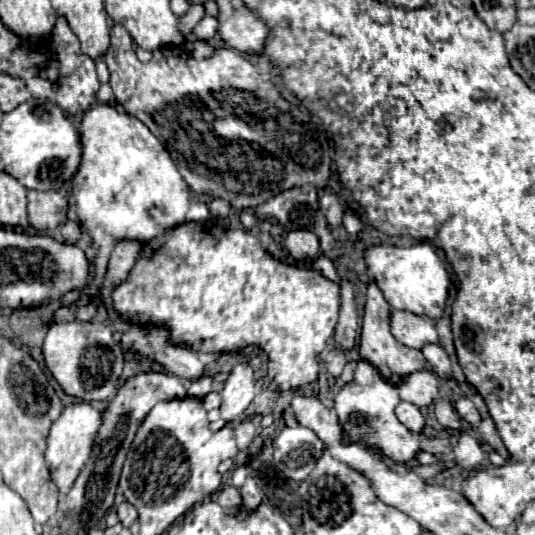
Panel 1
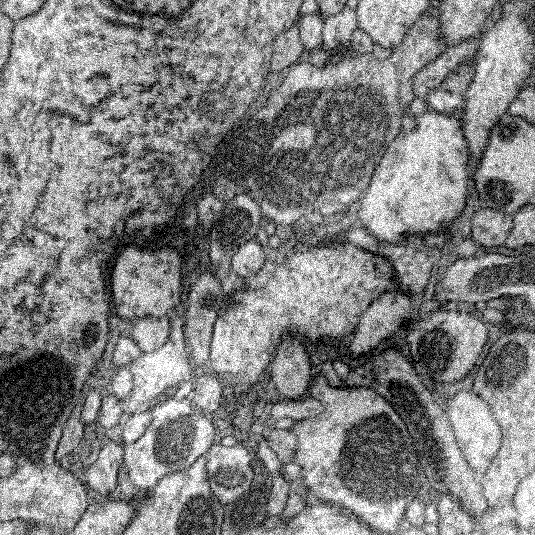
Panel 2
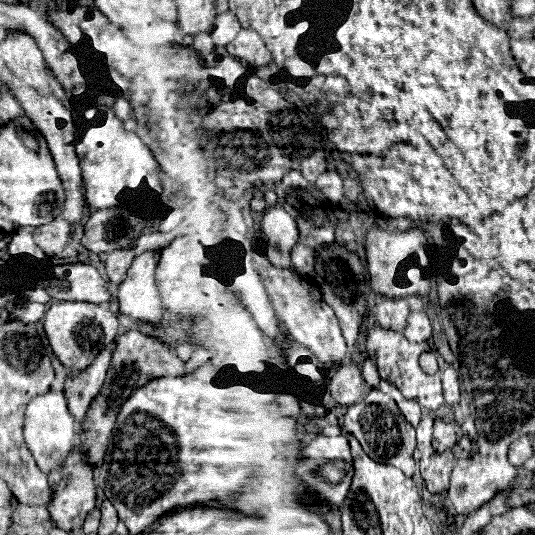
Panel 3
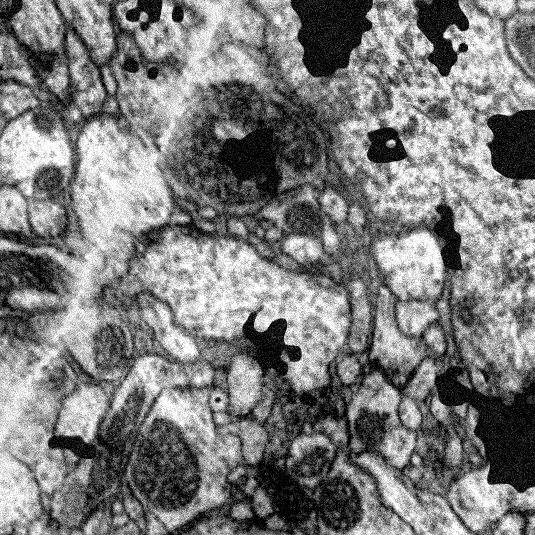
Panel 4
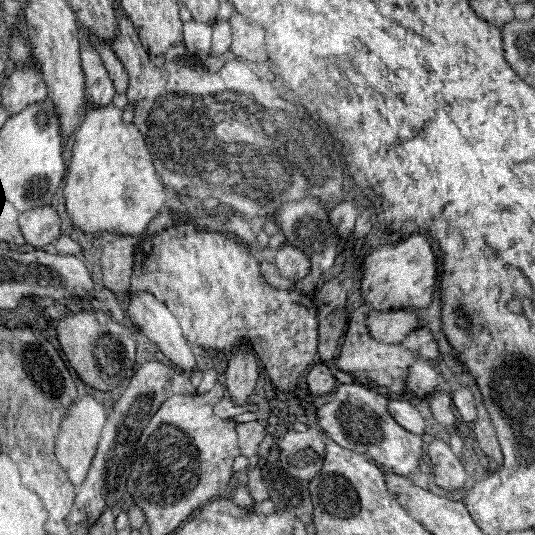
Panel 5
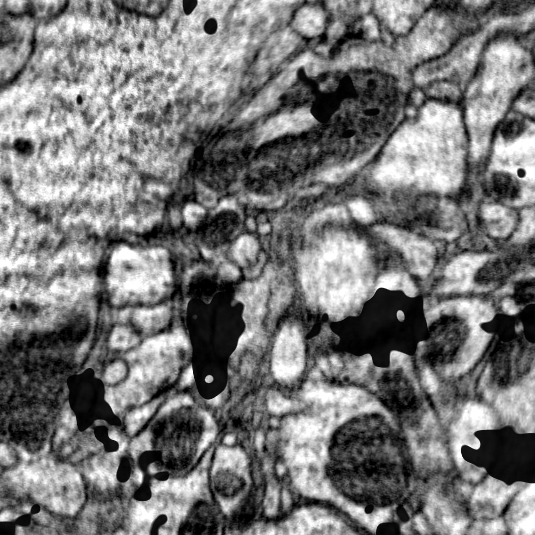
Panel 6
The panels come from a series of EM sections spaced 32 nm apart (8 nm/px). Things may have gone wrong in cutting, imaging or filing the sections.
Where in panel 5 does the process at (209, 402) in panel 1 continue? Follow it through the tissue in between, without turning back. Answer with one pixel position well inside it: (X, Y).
(225, 409)

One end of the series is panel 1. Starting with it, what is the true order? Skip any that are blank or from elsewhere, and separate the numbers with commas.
1, 4, 5, 2, 6, 3

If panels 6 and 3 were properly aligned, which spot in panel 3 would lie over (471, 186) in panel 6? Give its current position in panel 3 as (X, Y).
(78, 201)

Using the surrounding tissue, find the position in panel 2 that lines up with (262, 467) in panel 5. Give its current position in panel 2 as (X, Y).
(272, 480)

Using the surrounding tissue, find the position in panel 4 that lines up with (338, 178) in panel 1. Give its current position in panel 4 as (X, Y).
(336, 171)

